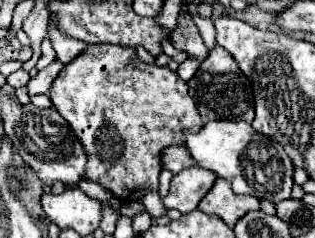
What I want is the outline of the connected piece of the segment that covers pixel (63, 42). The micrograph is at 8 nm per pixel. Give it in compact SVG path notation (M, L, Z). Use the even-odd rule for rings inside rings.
M52 23L48 25L48 37L50 37L50 41L52 41L52 45L54 45L56 53L58 53L58 59L62 59L64 63L74 61L74 57L78 57L88 46L84 41L66 37Z

